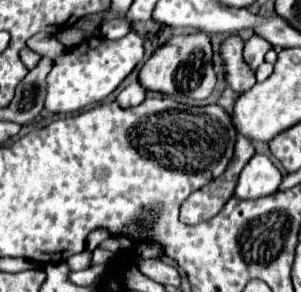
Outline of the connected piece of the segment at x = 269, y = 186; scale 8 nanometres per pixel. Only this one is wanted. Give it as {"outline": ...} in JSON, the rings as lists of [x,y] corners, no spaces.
{"outline":[[[254,155],[242,169],[238,187],[234,191],[240,199],[258,199],[278,191],[282,183],[282,173],[266,155]]]}

